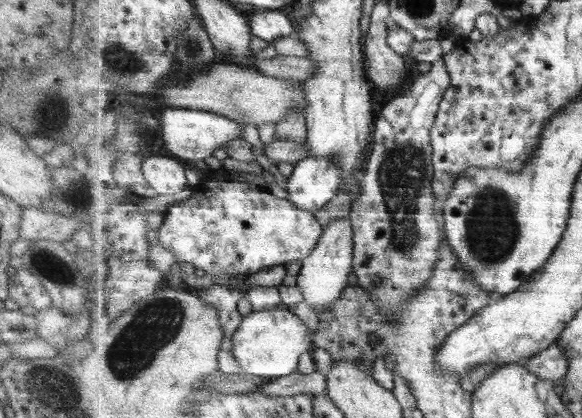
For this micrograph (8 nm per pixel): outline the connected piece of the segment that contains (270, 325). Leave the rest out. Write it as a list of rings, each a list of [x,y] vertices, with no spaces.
[[[284,306],[268,311],[252,311],[243,318],[233,337],[234,357],[237,357],[240,362],[241,373],[262,377],[262,379],[268,379],[268,382],[297,373],[298,359],[304,353],[311,354],[314,348],[314,343],[311,340],[311,330],[306,327],[306,323],[298,315],[294,315],[288,307]]]

